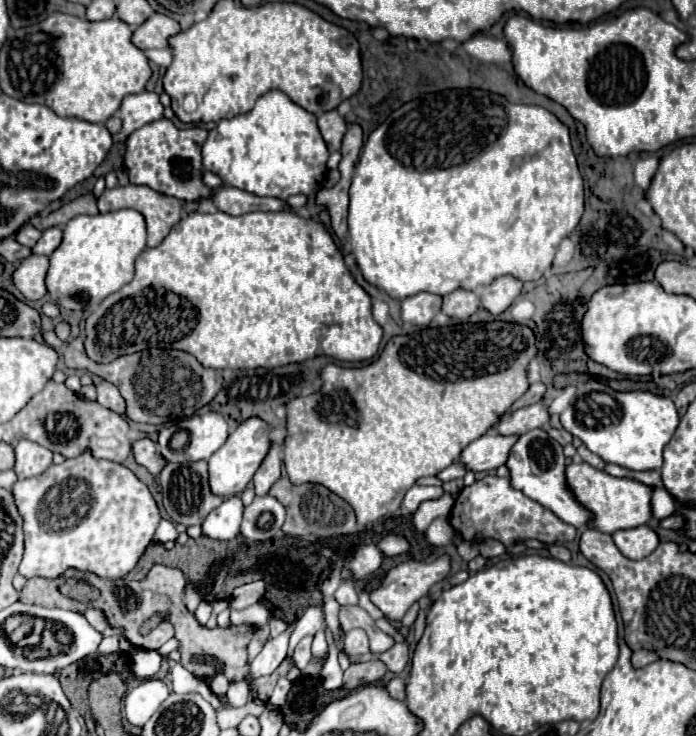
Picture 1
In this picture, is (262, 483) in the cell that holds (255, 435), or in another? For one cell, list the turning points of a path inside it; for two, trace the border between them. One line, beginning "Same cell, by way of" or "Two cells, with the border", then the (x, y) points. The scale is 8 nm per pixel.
Two cells, with the border (252, 483), (254, 475), (258, 472), (258, 469), (260, 468), (262, 461), (264, 461), (266, 455), (268, 455), (268, 453), (270, 452), (274, 439)

